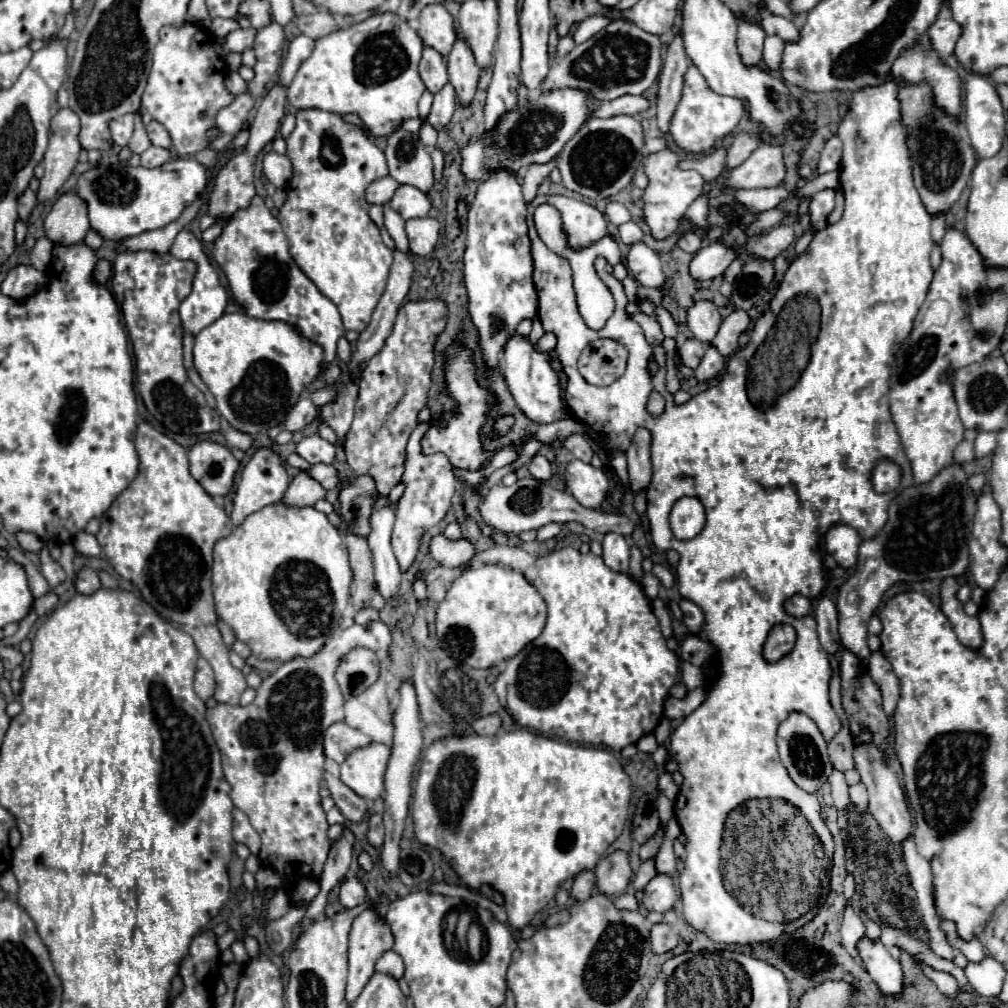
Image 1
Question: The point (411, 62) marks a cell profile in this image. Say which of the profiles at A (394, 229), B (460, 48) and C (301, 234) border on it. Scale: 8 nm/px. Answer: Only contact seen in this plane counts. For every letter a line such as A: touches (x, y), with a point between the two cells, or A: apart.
A: apart
B: apart
C: touches (319, 108)

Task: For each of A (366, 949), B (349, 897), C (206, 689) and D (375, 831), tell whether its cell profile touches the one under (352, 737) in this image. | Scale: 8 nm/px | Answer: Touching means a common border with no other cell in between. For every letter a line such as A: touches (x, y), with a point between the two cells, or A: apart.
A: apart
B: apart
C: apart
D: apart

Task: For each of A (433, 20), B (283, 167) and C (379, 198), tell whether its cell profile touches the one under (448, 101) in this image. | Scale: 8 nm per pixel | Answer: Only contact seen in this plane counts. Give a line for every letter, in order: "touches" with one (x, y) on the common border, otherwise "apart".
A: apart
B: apart
C: apart

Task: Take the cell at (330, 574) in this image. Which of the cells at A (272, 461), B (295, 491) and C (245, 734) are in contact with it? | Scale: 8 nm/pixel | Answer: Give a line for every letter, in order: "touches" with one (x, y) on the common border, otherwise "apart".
A: touches (257, 510)
B: touches (296, 505)
C: touches (313, 655)

